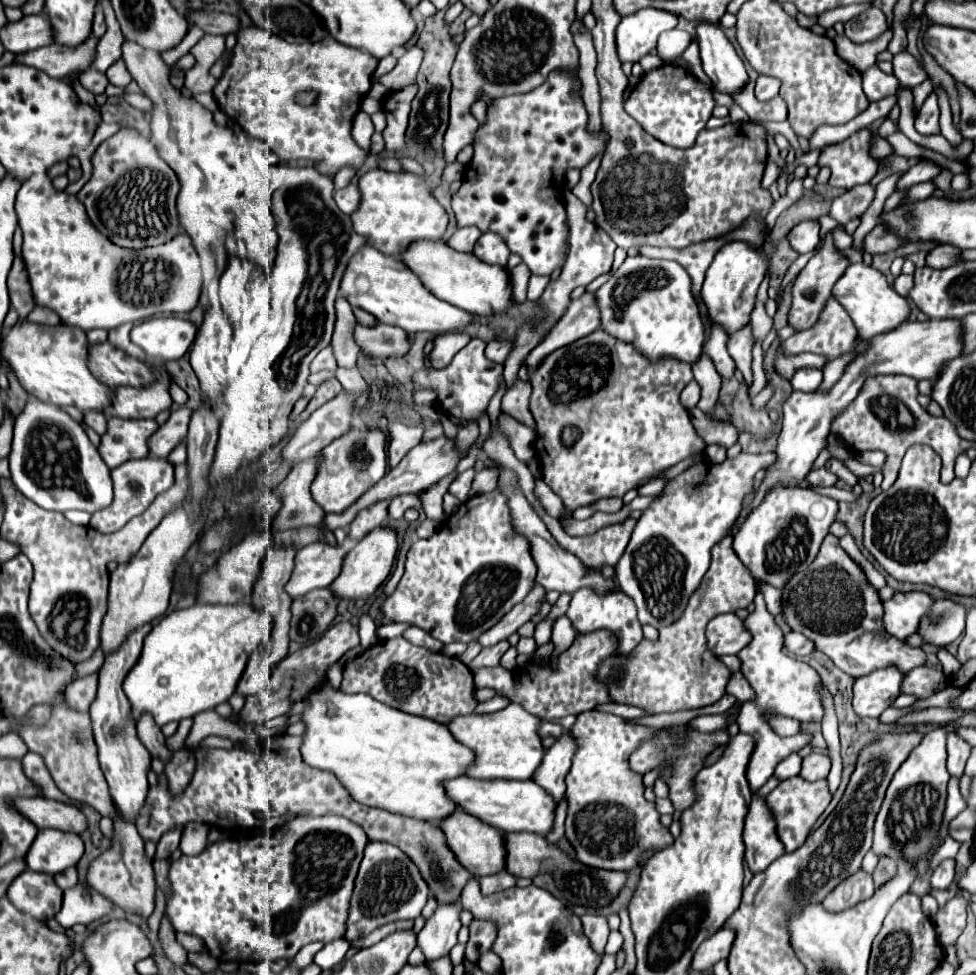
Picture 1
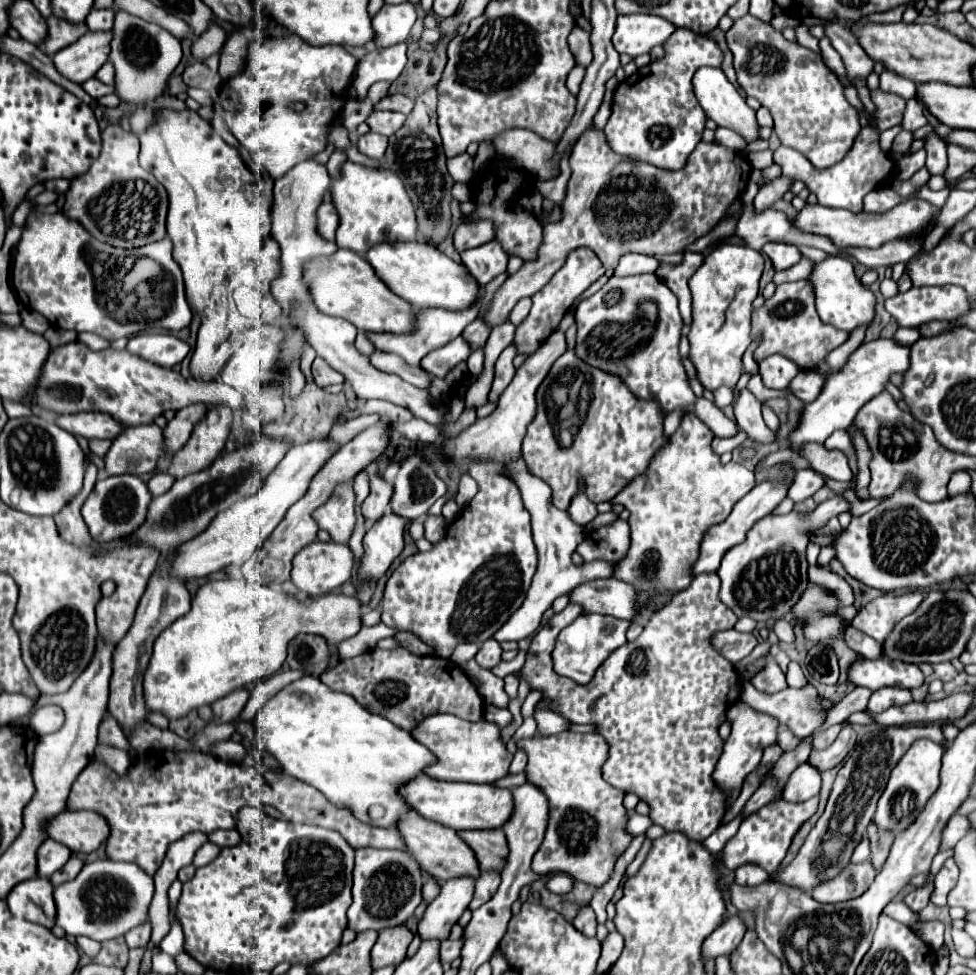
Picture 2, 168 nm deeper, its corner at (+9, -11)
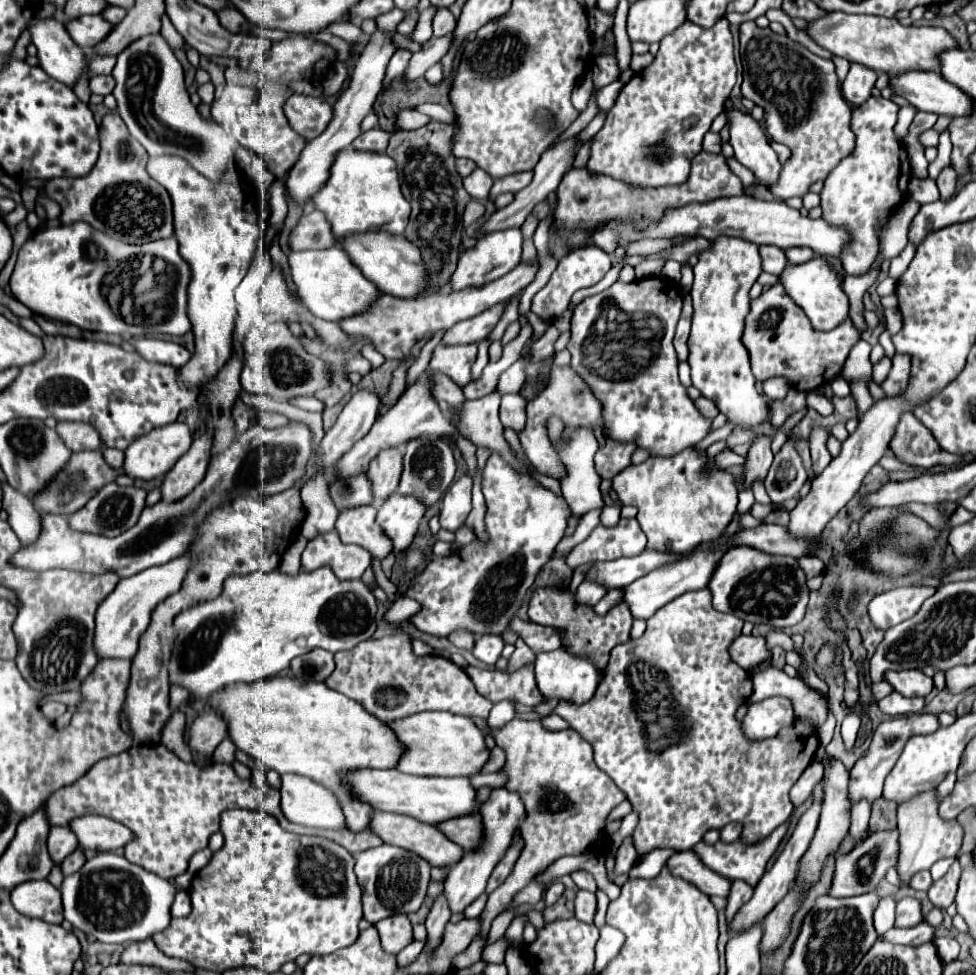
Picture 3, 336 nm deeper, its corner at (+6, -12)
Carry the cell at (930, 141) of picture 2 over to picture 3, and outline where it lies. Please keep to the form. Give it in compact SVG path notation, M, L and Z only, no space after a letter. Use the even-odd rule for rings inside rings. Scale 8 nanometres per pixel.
M946 166L946 168L940 172L936 184L938 184L938 190L940 190L940 200L942 200L942 202L946 202L946 200L952 198L954 190L956 190L956 178L958 178L958 176L956 176L956 172L954 172L952 166Z

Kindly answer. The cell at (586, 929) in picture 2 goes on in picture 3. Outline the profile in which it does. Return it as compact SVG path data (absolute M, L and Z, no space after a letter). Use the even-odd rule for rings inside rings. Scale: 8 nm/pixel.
M580 890L574 900L574 912L576 912L578 920L590 924L594 920L594 912L596 912L596 896L592 892Z

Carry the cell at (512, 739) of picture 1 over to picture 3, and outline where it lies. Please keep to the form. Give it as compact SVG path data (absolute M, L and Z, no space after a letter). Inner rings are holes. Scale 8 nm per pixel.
M420 712L386 724L402 744L402 758L396 770L416 776L474 776L488 760L484 734L466 716L452 712Z

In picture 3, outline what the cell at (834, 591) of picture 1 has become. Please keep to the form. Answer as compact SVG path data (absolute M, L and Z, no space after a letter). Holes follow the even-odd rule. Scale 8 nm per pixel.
M900 670L888 672L886 680L894 686L896 692L902 696L928 696L934 688L932 678L926 676L922 670Z

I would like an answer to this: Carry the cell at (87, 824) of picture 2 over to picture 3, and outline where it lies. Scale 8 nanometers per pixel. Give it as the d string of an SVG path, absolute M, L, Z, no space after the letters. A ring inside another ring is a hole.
M82 816L70 822L70 828L78 836L78 842L84 850L98 852L114 852L124 848L130 840L134 840L134 832L130 832L124 824L106 818L106 816Z

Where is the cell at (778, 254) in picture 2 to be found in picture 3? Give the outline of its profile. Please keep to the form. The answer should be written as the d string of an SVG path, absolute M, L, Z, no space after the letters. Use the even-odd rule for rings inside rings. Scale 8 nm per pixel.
M760 246L760 256L762 256L762 270L768 274L778 274L788 264L784 250L776 246Z

